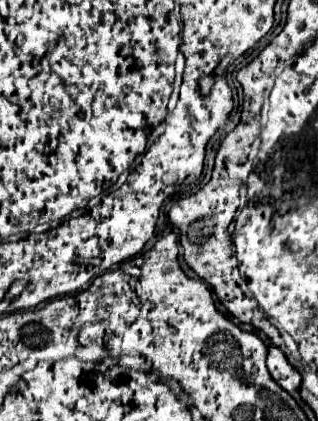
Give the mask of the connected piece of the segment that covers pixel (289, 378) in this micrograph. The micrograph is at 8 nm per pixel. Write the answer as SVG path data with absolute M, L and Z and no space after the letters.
M270 346L270 352L268 352L268 370L270 370L270 376L286 390L290 392L296 400L300 398L300 382L302 382L302 376L300 372L288 362L288 358L284 356L284 352L276 346Z

